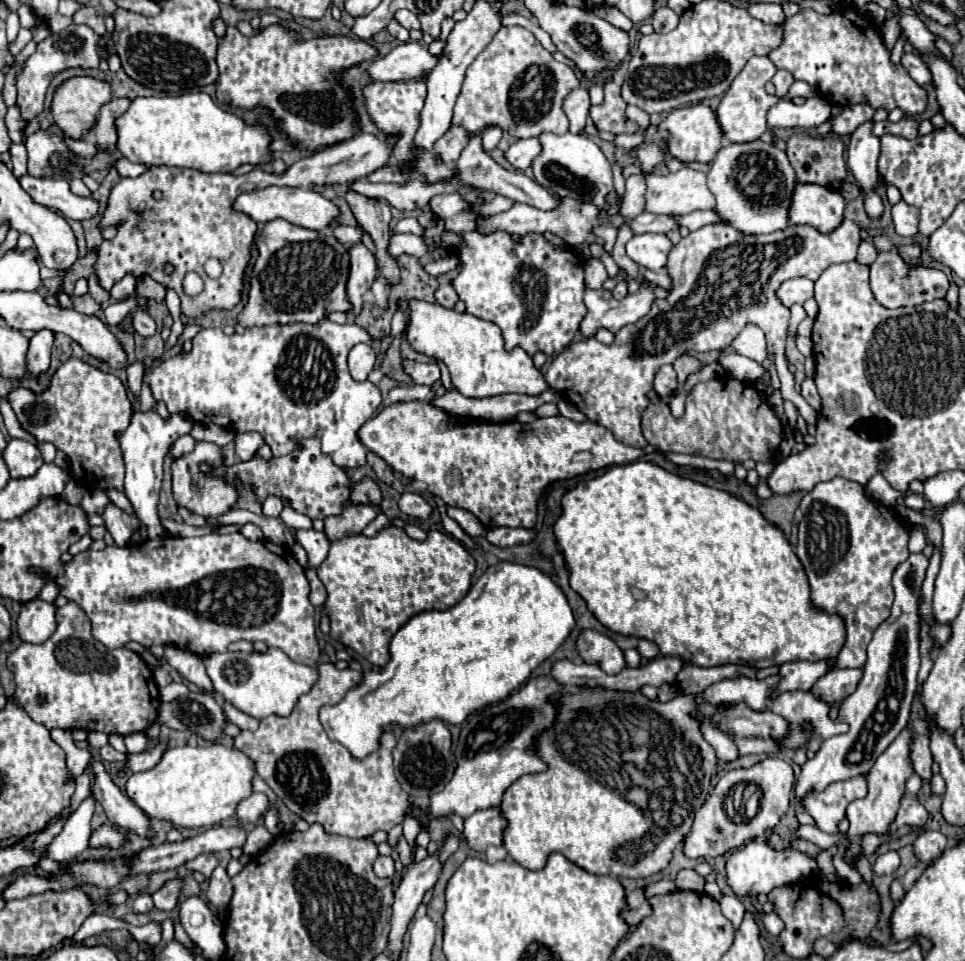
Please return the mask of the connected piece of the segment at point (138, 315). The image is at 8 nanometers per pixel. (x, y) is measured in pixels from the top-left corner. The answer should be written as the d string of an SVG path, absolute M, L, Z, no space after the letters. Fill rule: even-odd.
M137 309L137 311L131 313L131 325L143 337L149 337L149 335L155 333L155 321L153 321L153 317L147 311L143 311L143 309Z

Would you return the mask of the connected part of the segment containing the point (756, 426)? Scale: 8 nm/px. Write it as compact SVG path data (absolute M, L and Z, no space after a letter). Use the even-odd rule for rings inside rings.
M731 375L697 383L687 397L683 417L673 417L669 403L649 405L641 417L643 437L649 445L665 453L685 453L711 459L731 459L741 463L745 459L771 461L777 453L783 427L767 405L765 397L751 385Z

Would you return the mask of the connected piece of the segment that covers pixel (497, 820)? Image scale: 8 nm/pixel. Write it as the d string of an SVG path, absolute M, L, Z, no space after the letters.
M499 807L475 811L471 817L465 819L463 839L469 849L485 851L489 845L503 843L503 827L505 819L501 817Z

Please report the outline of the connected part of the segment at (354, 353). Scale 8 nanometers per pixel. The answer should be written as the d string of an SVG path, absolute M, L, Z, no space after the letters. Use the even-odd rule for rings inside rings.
M359 343L349 353L349 373L355 381L365 381L373 371L377 355L369 343Z

